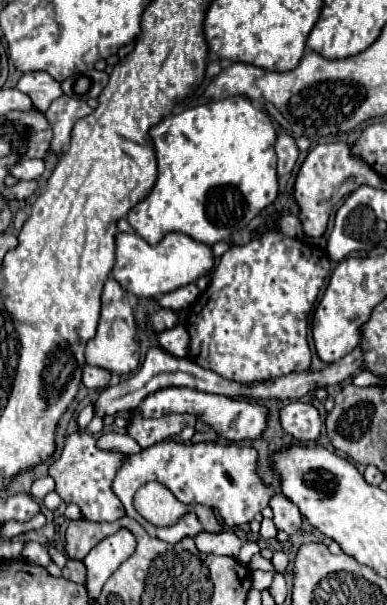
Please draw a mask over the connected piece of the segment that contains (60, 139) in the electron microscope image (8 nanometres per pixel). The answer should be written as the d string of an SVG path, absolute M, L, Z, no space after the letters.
M65 94L53 100L49 110L45 112L45 118L53 128L53 140L51 140L49 154L61 154L69 146L73 124L87 114L91 114L91 108L87 106L85 100L75 100Z

